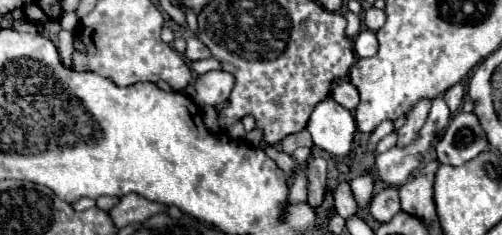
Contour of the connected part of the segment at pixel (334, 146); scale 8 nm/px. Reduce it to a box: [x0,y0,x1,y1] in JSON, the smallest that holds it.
[306,98,356,156]

